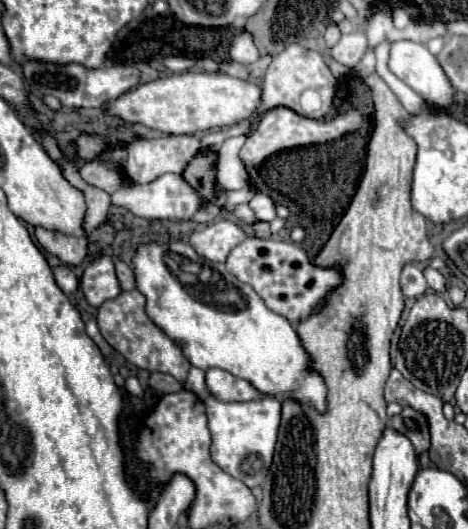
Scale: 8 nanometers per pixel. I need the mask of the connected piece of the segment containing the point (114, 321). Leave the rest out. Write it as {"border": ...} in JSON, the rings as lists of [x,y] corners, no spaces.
{"border":[[[139,290],[123,292],[117,296],[117,300],[107,300],[97,314],[97,324],[101,330],[101,336],[109,342],[111,348],[115,348],[125,360],[135,364],[137,368],[149,370],[149,372],[167,372],[173,378],[177,378],[183,386],[189,374],[189,360],[183,356],[181,348],[169,340],[169,336],[153,324],[153,320],[147,316],[145,310],[145,296]]]}

